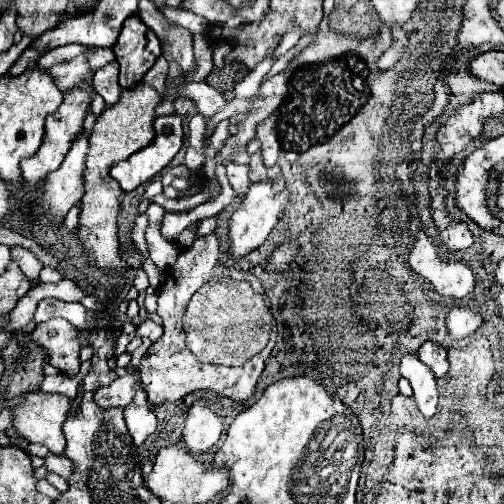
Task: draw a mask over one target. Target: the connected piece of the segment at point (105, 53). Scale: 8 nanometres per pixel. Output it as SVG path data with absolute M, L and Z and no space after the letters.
M87 48L85 50L87 54L87 62L91 64L93 70L99 70L99 68L105 66L103 62L115 62L115 54L111 48Z

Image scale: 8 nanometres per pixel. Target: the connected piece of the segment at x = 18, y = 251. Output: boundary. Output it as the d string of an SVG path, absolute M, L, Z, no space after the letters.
M11 246L11 254L13 254L13 258L19 262L19 266L21 266L21 270L25 272L27 278L39 280L39 272L41 272L43 264L35 258L33 252L23 250L23 248L19 248L19 246Z

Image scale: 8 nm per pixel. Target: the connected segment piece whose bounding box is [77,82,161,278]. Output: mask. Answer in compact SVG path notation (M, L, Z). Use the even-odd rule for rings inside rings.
M143 82L135 88L121 90L121 100L117 106L107 106L105 112L95 120L89 132L89 156L85 158L83 186L85 194L81 198L81 214L79 214L79 240L83 242L83 250L89 258L89 264L123 278L127 274L127 264L119 254L119 238L117 238L117 212L119 212L119 196L123 190L111 178L109 170L117 162L129 158L137 150L145 148L153 140L153 120L155 108L161 102L161 94L157 94L151 86Z

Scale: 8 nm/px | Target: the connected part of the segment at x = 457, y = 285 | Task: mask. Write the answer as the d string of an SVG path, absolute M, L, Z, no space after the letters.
M419 230L409 254L409 268L423 276L431 288L447 298L463 298L473 292L475 276L463 262L443 260L433 240Z

